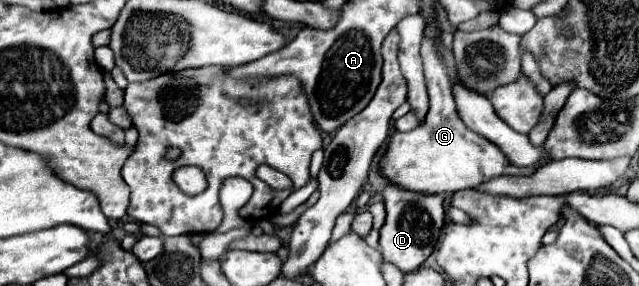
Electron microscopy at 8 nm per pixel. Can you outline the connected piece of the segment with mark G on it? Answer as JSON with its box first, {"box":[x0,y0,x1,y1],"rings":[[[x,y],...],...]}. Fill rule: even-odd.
{"box":[381,39,531,193],"rings":[[[423,39],[421,57],[427,79],[429,111],[425,121],[421,121],[421,125],[417,125],[413,131],[395,133],[391,137],[389,149],[381,161],[383,177],[397,183],[399,187],[409,187],[411,191],[453,193],[457,189],[477,187],[499,175],[529,175],[531,167],[511,167],[509,159],[497,145],[465,127],[457,115],[453,91],[449,91],[449,79],[445,79],[445,67],[441,67],[441,59],[433,55],[429,39]]]}

